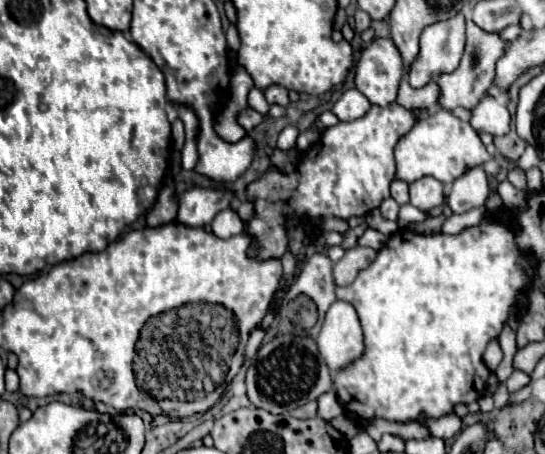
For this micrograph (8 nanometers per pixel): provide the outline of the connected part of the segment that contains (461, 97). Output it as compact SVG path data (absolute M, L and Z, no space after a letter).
M467 21L467 45L459 67L451 73L437 75L435 83L441 89L437 105L447 111L453 111L455 107L461 107L467 111L473 109L473 105L477 105L477 101L481 99L481 93L485 93L493 85L493 69L495 69L497 57L501 57L501 49L505 49L505 43L497 33L487 33L479 29L473 21Z

